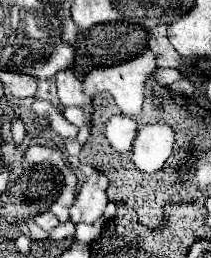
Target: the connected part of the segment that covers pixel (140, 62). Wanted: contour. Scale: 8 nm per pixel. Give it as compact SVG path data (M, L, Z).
M146 48L133 60L91 70L85 78L83 92L91 98L109 92L125 116L137 116L145 100L147 74L156 67L155 55Z

